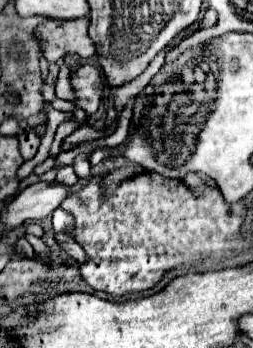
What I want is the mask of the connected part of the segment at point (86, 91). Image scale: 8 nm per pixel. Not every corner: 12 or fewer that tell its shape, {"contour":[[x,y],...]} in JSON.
{"contour":[[83,64],[69,76],[75,108],[93,116],[103,94],[99,68]]}

